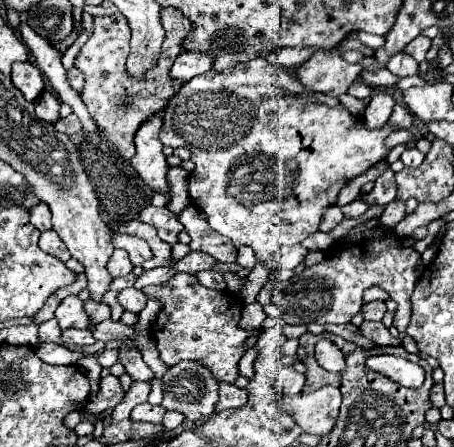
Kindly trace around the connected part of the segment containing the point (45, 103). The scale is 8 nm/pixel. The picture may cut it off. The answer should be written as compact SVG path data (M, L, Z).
M43 91L43 95L35 101L35 113L43 121L57 123L59 121L59 105L61 105L61 101L57 99L55 93Z

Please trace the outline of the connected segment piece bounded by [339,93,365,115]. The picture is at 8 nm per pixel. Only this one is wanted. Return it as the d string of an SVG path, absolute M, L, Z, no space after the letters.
M341 95L339 97L339 101L353 113L353 115L363 115L363 111L365 111L365 105L363 105L363 101L361 99L355 99L355 97L351 97L351 95Z

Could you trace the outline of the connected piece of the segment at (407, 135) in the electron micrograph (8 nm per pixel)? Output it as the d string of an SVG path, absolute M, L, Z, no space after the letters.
M401 129L401 131L395 131L395 133L387 139L387 147L391 149L391 147L395 147L397 143L409 143L411 139L415 139L415 137L413 137L413 133L411 133L411 131Z

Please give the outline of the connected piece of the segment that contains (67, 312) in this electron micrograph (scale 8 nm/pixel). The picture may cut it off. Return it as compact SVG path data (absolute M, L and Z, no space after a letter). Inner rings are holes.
M75 295L61 301L61 305L55 311L55 319L59 321L61 331L69 329L69 327L75 327L75 329L87 329L89 327L89 317L85 315L83 301L77 299Z

